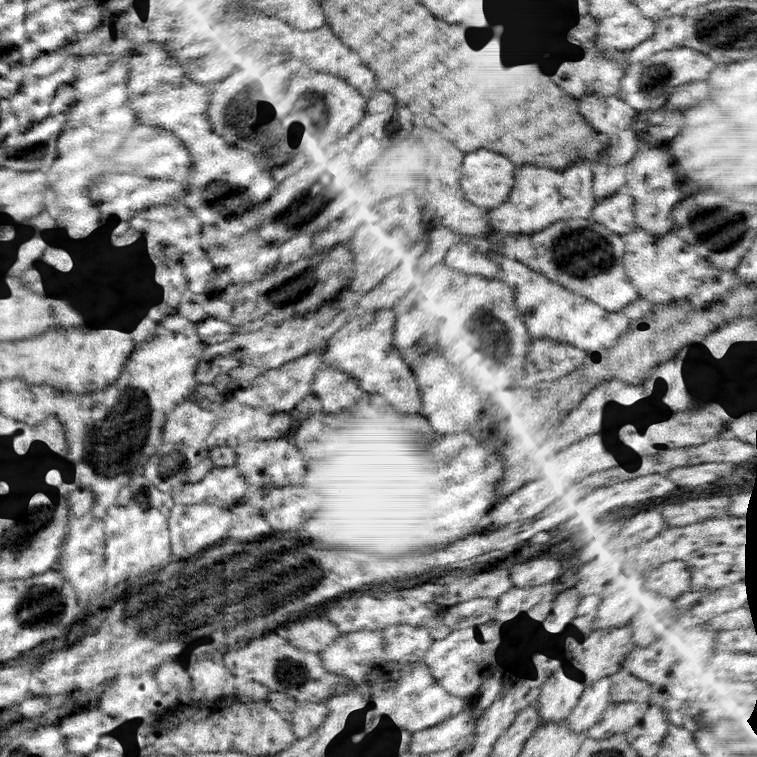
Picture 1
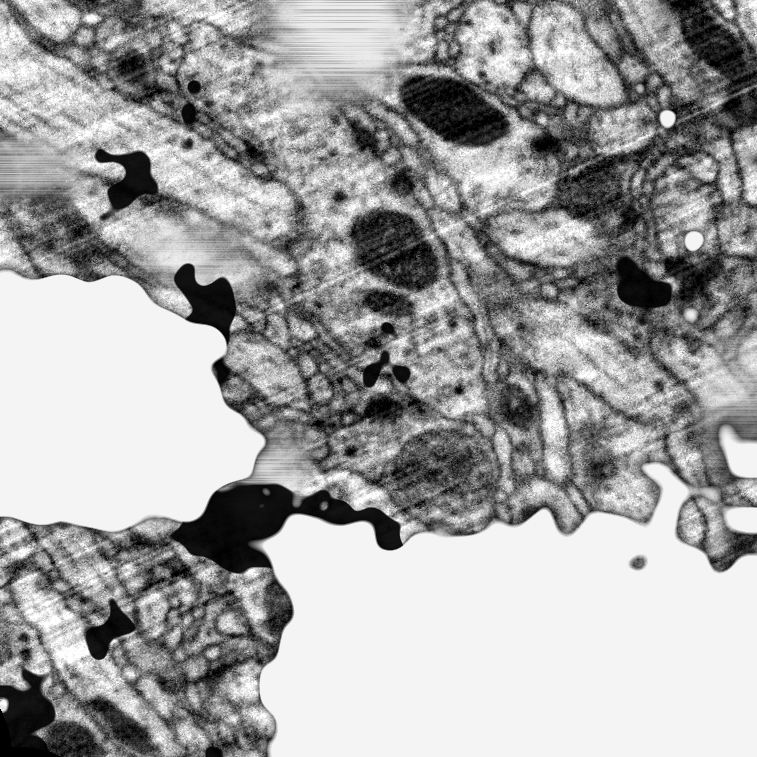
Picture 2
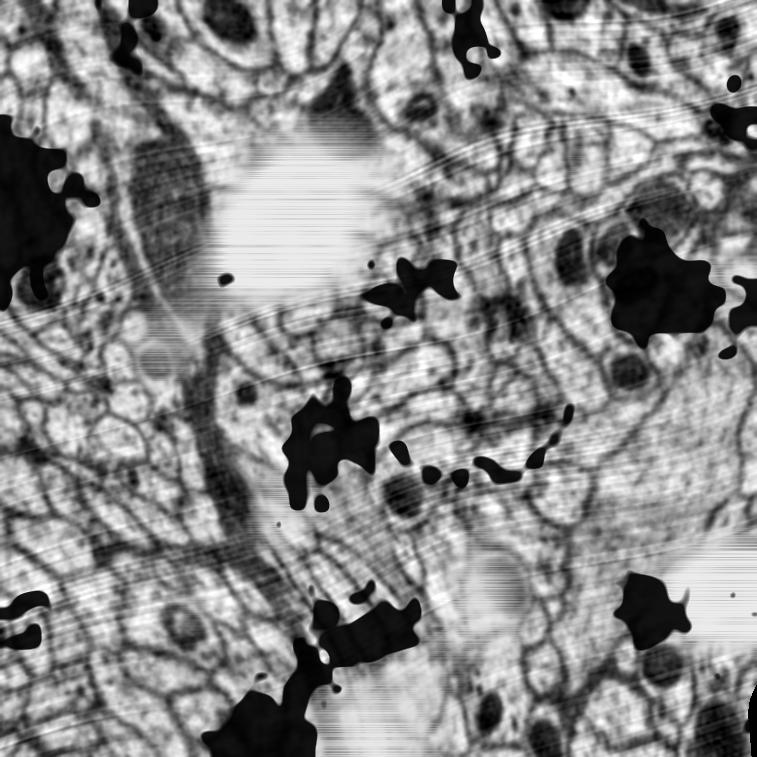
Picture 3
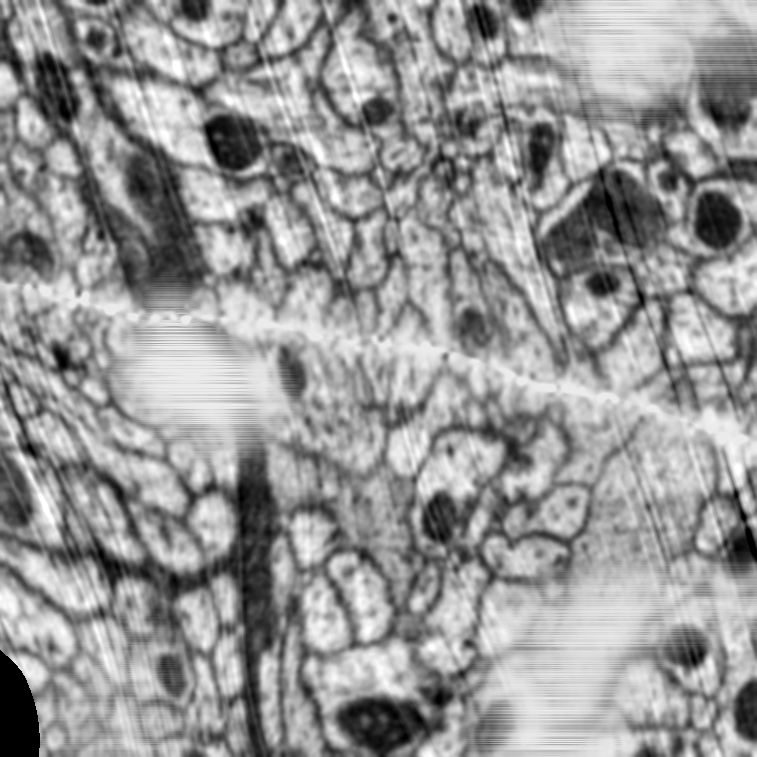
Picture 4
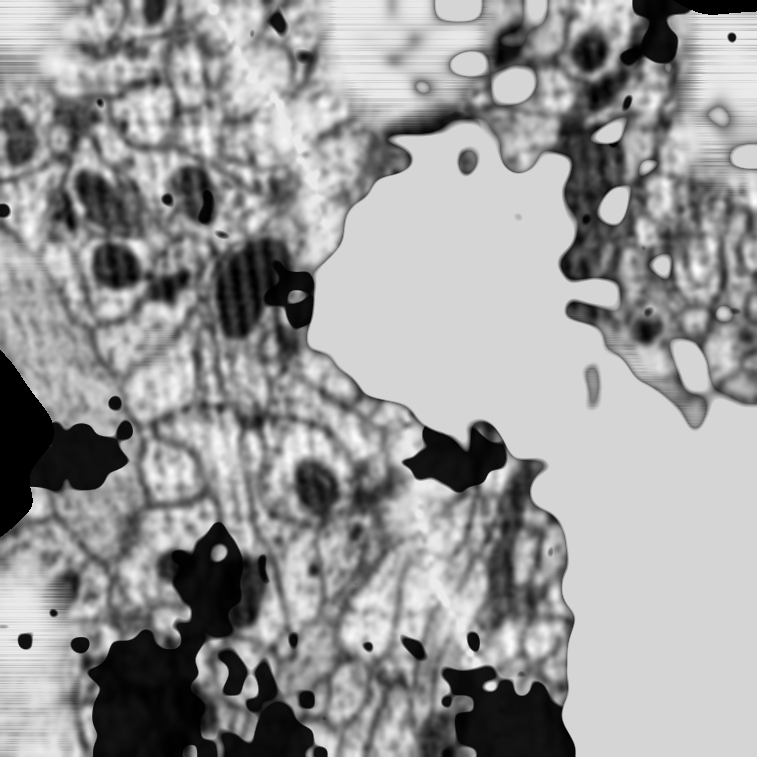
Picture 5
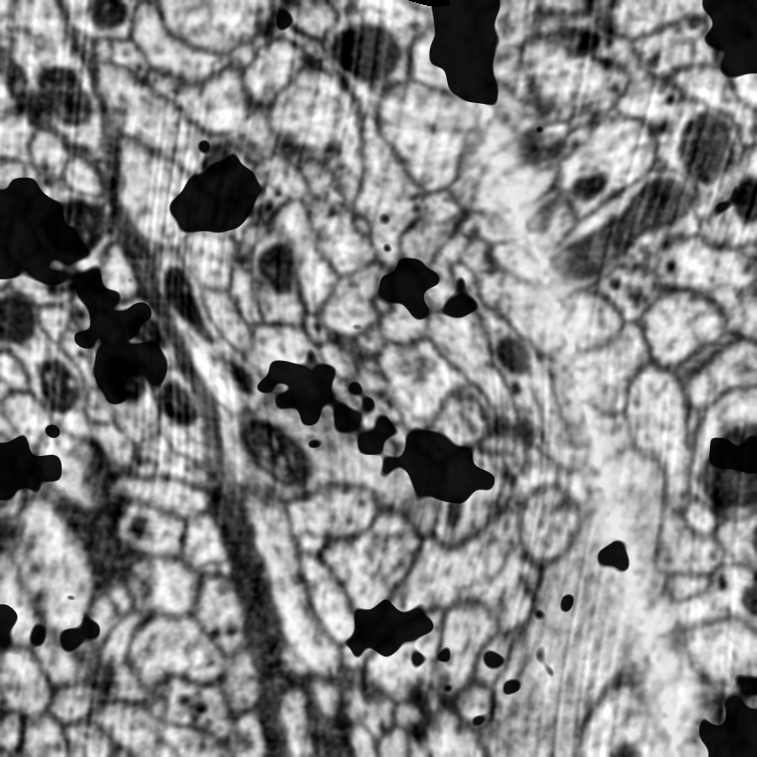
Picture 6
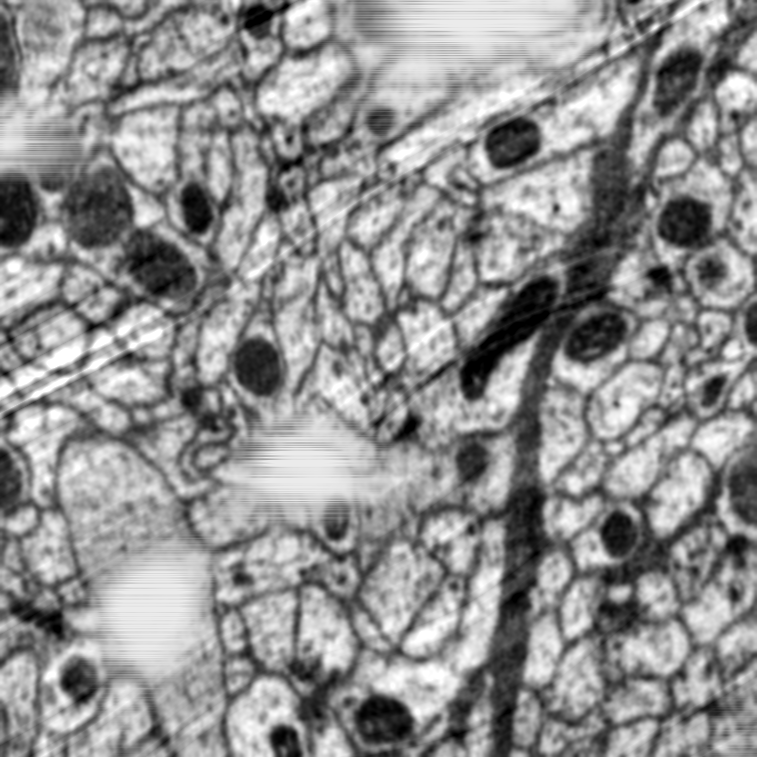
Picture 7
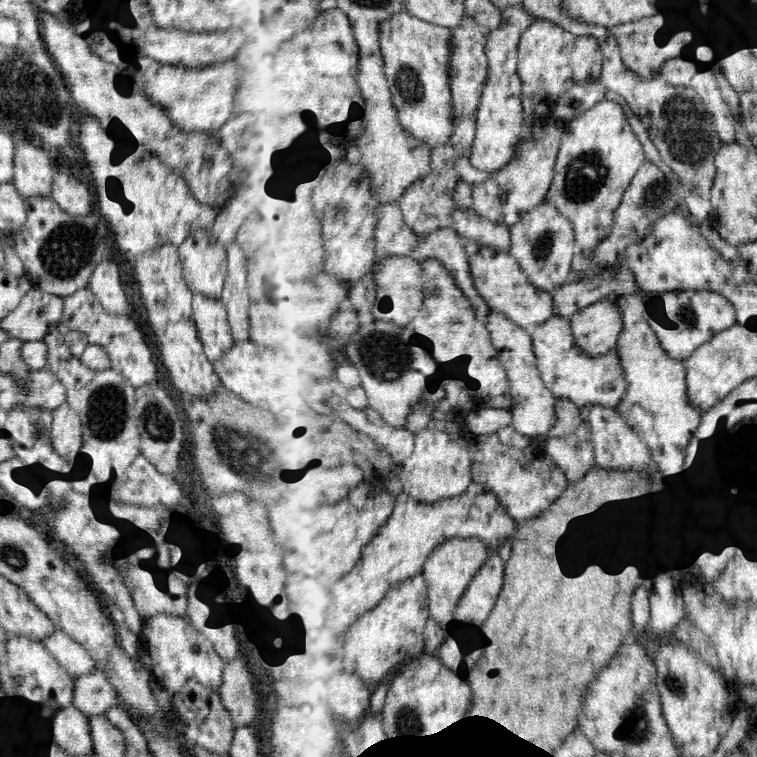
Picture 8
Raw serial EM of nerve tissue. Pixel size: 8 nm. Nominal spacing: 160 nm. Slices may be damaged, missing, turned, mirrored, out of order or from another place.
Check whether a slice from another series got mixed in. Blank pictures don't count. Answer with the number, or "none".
2

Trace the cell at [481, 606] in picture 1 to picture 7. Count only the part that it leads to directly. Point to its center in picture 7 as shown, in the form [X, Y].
[584, 473]

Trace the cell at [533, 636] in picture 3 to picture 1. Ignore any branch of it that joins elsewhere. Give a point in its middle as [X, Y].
[618, 212]

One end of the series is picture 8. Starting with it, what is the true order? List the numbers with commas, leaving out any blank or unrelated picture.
8, 6, 7, 4, 3, 1, 5

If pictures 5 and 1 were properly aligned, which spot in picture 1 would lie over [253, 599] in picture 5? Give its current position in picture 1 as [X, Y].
[591, 264]

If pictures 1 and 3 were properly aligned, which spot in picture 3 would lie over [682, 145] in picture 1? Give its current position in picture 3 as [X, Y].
[613, 694]

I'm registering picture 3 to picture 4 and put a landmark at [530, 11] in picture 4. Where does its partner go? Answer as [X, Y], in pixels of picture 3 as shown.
[570, 15]

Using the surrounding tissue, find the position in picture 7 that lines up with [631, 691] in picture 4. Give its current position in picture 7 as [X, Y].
[130, 716]

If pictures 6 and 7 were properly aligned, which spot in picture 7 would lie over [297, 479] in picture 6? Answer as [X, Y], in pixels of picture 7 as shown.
[466, 483]

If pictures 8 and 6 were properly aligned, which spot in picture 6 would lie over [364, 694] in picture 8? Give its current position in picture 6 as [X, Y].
[371, 730]

